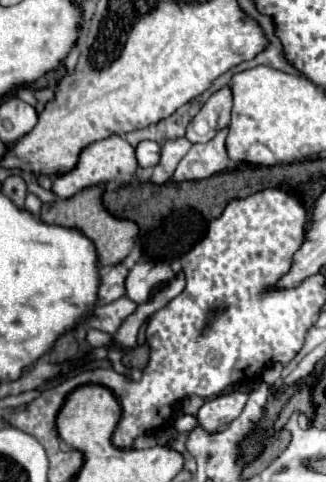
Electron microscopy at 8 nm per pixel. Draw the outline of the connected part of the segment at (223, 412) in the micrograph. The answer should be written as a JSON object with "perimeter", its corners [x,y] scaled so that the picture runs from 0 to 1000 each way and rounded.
{"perimeter":[[[752,813],[678,817],[647,830],[629,830],[629,838],[604,855],[604,876],[629,892],[666,892],[672,884],[721,871],[739,859],[752,830],[758,830]]]}

